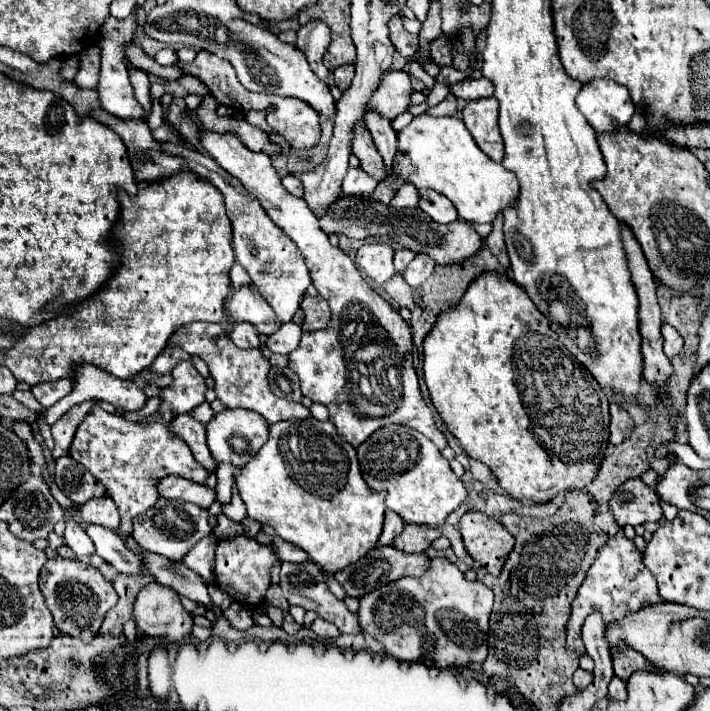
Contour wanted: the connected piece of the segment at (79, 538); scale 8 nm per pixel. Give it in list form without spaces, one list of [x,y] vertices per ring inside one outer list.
[[[68,523],[68,525],[66,525],[64,541],[66,541],[66,545],[68,545],[76,555],[92,555],[92,553],[96,551],[96,549],[94,549],[94,543],[92,543],[90,537],[84,533],[84,527],[82,527],[82,525],[76,525],[76,523]]]

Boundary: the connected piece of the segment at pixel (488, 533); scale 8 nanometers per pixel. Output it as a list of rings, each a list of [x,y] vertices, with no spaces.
[[[464,513],[460,519],[460,535],[464,541],[464,547],[468,551],[468,555],[482,567],[488,567],[488,571],[492,575],[500,575],[500,569],[504,565],[506,555],[510,553],[512,545],[514,545],[514,537],[494,519],[488,517],[484,513]]]

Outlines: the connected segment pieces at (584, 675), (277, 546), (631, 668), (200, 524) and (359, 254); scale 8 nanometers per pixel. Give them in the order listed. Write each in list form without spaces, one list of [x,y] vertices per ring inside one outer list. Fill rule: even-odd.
[[[576,669],[574,671],[574,685],[576,689],[586,689],[592,683],[592,673],[584,671],[584,669]]]
[[[276,537],[276,539],[272,541],[272,547],[274,547],[274,551],[278,553],[278,557],[280,557],[282,561],[302,563],[302,561],[308,561],[308,559],[310,559],[310,557],[306,557],[306,551],[298,549],[296,545],[290,545],[288,541],[284,541],[284,539],[280,539],[280,537]]]
[[[618,645],[620,649],[610,649],[612,651],[612,665],[614,665],[614,675],[620,679],[630,677],[634,671],[658,671],[654,669],[654,665],[650,665],[646,661],[646,657],[640,657],[640,653],[634,653],[632,649],[622,649],[622,645]]]
[[[158,499],[156,505],[152,505],[146,513],[142,513],[134,519],[132,537],[138,541],[138,545],[142,549],[164,555],[170,561],[180,561],[200,539],[208,537],[210,533],[212,533],[212,527],[208,523],[206,509],[200,509],[198,505],[184,503],[184,501]]]
[[[370,243],[370,245],[362,245],[356,251],[356,263],[362,267],[362,271],[374,281],[384,285],[386,281],[390,281],[394,277],[394,265],[392,265],[392,257],[394,251],[390,245],[382,245],[382,243]]]

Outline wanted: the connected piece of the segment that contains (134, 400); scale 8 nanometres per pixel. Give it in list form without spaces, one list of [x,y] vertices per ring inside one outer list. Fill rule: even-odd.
[[[94,365],[78,367],[78,375],[74,377],[74,381],[76,381],[74,391],[66,399],[44,409],[42,413],[44,423],[54,425],[70,407],[88,399],[108,401],[116,409],[124,409],[124,411],[140,411],[148,401],[148,397],[136,383],[110,377],[102,369],[96,369]]]

